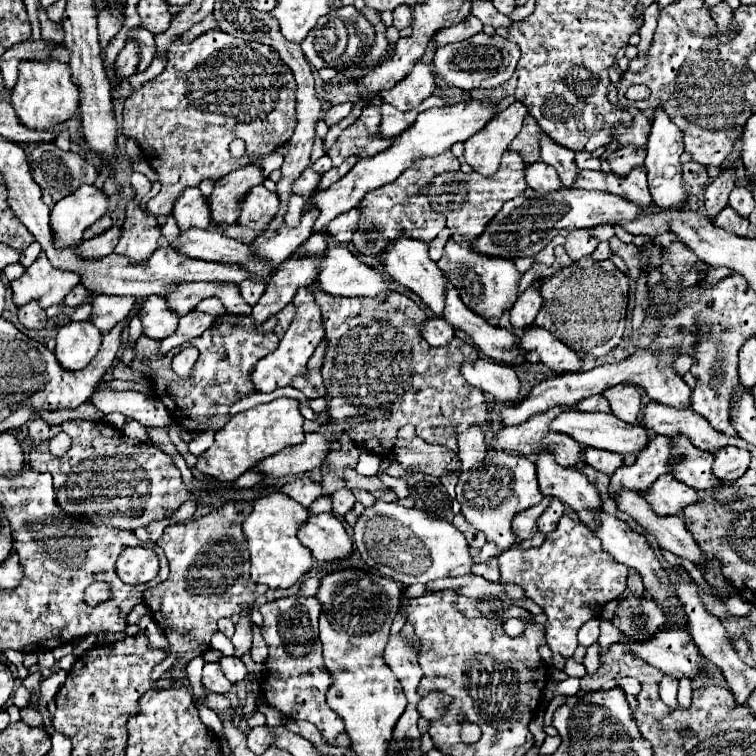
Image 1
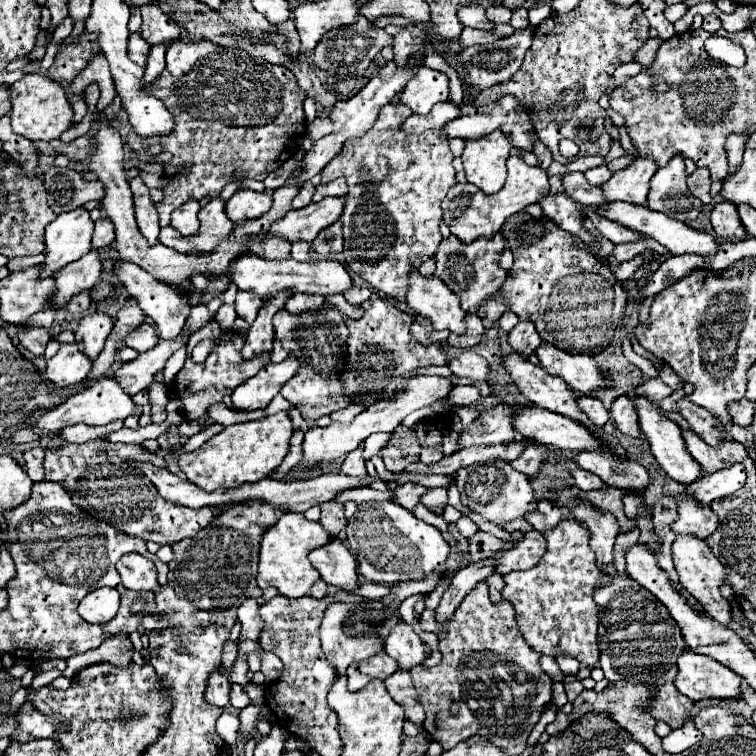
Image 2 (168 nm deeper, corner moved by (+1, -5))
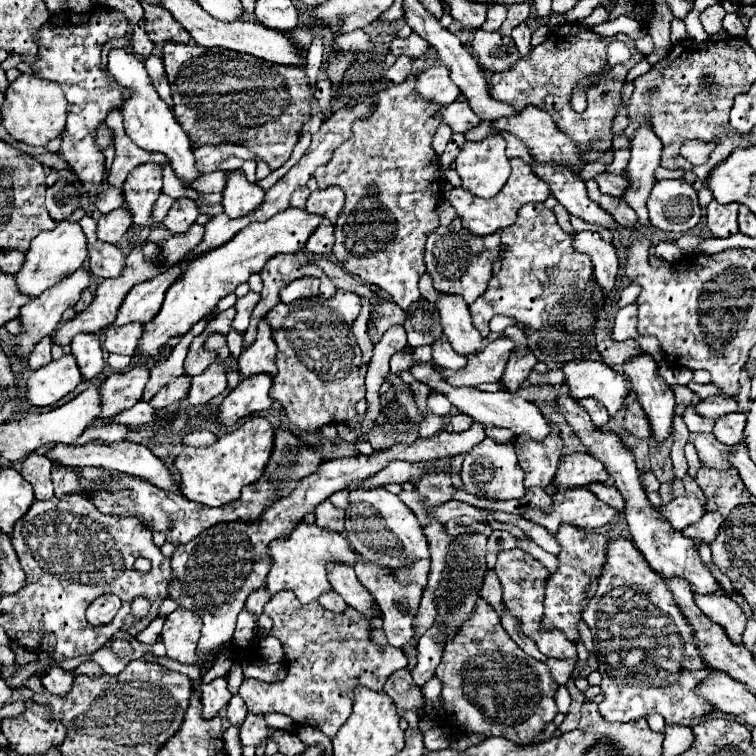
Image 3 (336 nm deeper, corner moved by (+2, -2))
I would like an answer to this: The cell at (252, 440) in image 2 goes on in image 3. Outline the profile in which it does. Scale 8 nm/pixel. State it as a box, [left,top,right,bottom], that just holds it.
[174,416,274,506]

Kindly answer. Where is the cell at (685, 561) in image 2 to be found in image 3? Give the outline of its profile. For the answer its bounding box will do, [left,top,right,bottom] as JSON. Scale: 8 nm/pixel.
[696,592,746,644]

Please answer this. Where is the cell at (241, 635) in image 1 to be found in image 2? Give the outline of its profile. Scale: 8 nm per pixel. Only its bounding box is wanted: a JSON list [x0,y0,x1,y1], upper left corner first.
[237,599,263,641]

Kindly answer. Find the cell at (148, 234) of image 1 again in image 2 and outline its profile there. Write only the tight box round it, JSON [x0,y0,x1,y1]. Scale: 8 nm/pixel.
[129,177,159,245]

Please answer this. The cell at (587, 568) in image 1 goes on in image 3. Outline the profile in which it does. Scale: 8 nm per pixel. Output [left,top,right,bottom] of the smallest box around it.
[542,524,608,642]

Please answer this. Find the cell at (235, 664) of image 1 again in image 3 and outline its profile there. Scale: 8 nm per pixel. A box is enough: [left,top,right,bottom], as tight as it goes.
[226,694,246,726]

